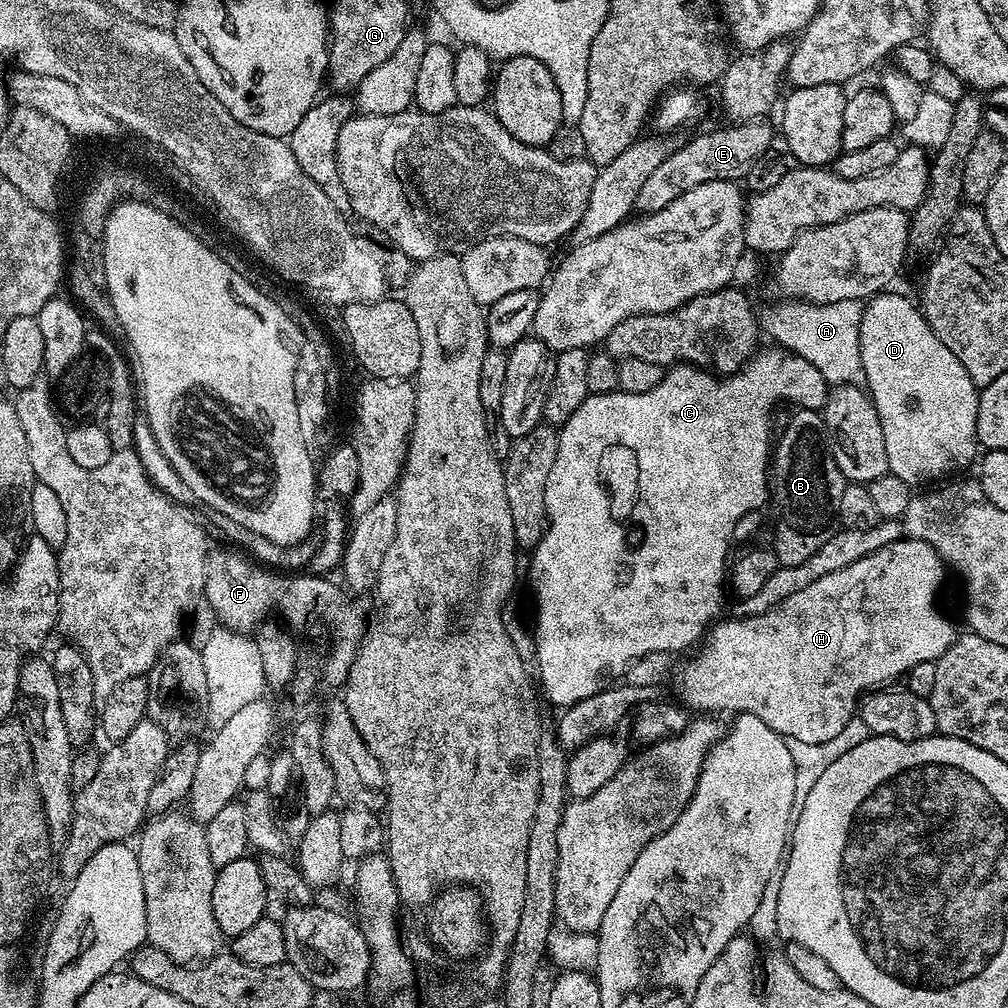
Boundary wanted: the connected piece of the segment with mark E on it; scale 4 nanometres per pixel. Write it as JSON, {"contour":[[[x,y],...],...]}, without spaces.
{"contour":[[[743,121],[735,124],[728,124],[726,128],[704,132],[690,139],[684,146],[678,150],[673,149],[663,160],[660,166],[646,178],[645,185],[639,190],[636,199],[635,209],[642,214],[657,212],[663,207],[674,202],[675,198],[681,197],[684,193],[689,193],[695,186],[705,185],[710,181],[741,181],[745,179],[750,170],[750,166],[761,156],[762,153],[771,149],[772,130],[766,124],[767,121]]]}

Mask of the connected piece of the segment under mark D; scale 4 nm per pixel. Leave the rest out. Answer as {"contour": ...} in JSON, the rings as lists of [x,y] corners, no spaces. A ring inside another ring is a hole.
{"contour":[[[885,290],[871,297],[860,314],[860,357],[864,384],[878,410],[889,473],[910,486],[926,486],[975,461],[978,454],[979,387],[958,358],[930,330],[923,312],[900,292]]]}

